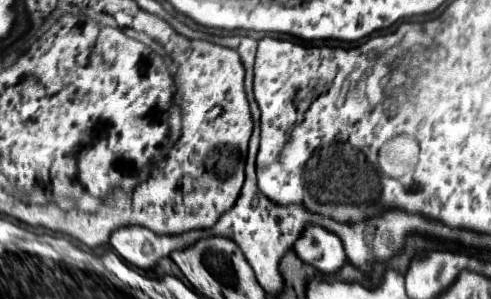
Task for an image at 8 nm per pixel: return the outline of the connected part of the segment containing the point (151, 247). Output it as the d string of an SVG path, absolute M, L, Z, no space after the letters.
M140 225L118 227L110 235L110 247L128 263L148 269L160 261L160 235Z

